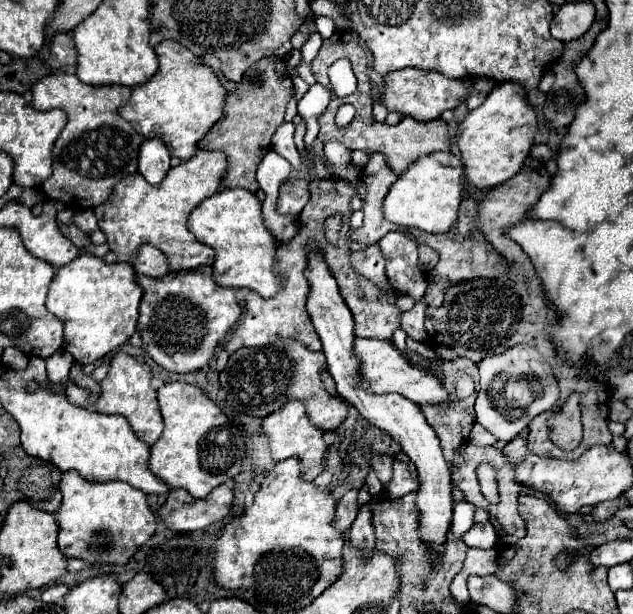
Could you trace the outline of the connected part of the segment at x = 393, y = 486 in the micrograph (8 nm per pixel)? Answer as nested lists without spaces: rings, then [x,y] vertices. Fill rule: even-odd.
[[[392,460],[392,478],[390,482],[386,484],[386,492],[390,498],[400,498],[404,494],[410,494],[410,492],[416,492],[418,490],[418,480],[412,480],[410,478],[410,472],[408,472],[408,464],[400,462],[400,460]]]

